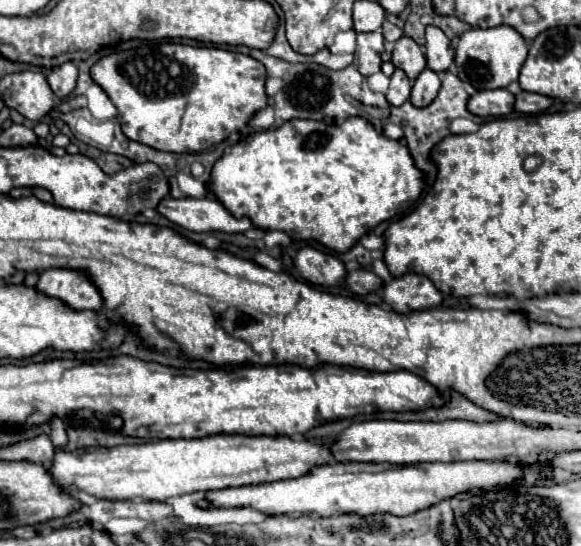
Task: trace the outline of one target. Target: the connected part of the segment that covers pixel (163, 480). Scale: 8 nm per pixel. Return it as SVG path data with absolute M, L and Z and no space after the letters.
M219 433L201 439L157 439L111 449L89 447L89 453L83 455L57 451L55 459L51 461L51 475L55 483L67 491L85 491L101 499L145 497L149 501L167 501L169 497L217 491L221 487L243 487L271 483L277 479L297 479L297 475L305 475L313 463L333 461L321 443L325 441Z

